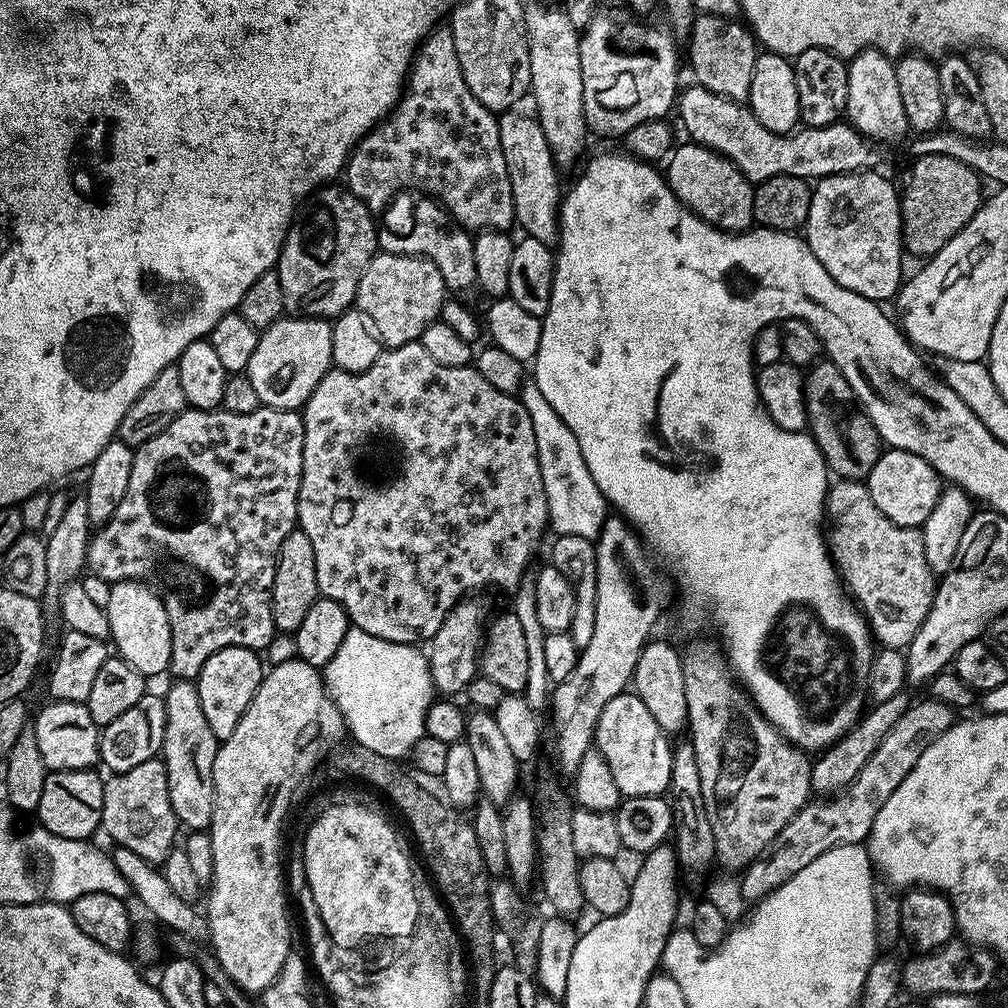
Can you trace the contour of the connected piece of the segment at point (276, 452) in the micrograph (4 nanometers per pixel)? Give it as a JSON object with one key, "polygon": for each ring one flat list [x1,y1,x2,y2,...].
{"polygon":[[261,406,258,410,254,410,250,414,234,414,233,412,225,412,223,410,213,410,203,412,201,408,188,408,178,414,178,418,174,418,174,422,170,422,170,426,166,426,166,430,162,430,162,434,154,434,154,438,150,438,145,444,135,449,136,457,134,458,134,466,130,470,130,482,126,485,126,494,122,497,122,502,118,502,118,508,114,510,114,514,108,519,107,524,97,527,91,533,88,542,88,557,86,559,86,568,89,573,98,578,109,582,117,580,139,580,140,583,148,585,153,592,159,596,162,606,166,606,166,614,170,622,170,630,172,631,172,649,170,650,170,662,168,663,168,672,175,679,195,681,199,677,200,671,204,663,214,655,218,650,223,648,250,648,253,650,261,650,274,637,274,629,272,627,272,583,274,582,274,574,276,573,276,555,282,546,282,538,286,538,286,534,290,534,297,527,296,503,298,502,298,494,300,493,300,475,302,474,302,446,304,445,304,418,299,411,289,410,287,408,269,408]]}

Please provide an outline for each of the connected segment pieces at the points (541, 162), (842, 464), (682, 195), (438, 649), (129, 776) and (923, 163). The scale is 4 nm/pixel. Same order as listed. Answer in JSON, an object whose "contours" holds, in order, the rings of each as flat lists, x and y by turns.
{"contours":[[[521,110,503,113,498,120,498,138,502,142,502,158,506,160,506,174,510,178,513,219,523,229,522,232,537,238,538,242,553,245,559,235,559,207,562,199,562,188,556,172,558,161,552,155,552,147,546,142,546,134,542,134,542,126,535,115,528,116]],[[827,358,817,359,807,369,804,376,804,409,808,412,807,431,816,440,818,448,824,455,829,473,841,480,867,481,882,451,882,441,874,425,858,407,857,398,851,390,850,383,846,382,838,366,832,364]],[[684,142,667,157,666,179,676,199,694,215,724,232,746,232,753,227,753,185,733,164,717,152,695,142]],[[476,598,461,600,450,610,450,614,446,614,438,634,430,641,432,649,427,649,426,652,433,689,448,698,455,697,455,692,463,693,468,683,478,675,478,657,490,612,484,609,482,601,472,599]],[[157,758,134,766,134,770,117,772,104,780,100,828,113,841,113,845,134,850,149,864,163,865,176,840,178,821,170,806,170,790,163,759]],[[926,154,911,161,912,169,900,192,900,217,904,223,904,246,909,257,936,255,954,234,958,234,974,218,980,208,982,177,970,166,942,154]]]}

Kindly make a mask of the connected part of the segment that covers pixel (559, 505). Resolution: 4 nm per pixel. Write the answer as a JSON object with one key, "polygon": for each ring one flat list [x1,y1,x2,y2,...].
{"polygon":[[534,382,521,387,518,399,524,405,526,414,530,414,530,426,534,426,534,442,538,450,538,466,542,470,542,486,546,490,546,506,548,507,549,525,556,530,588,530,599,529,606,519,606,501,598,490,594,478,590,478,590,470,586,466,586,458,582,458,582,449,578,446,578,438,558,418,558,410,542,398,542,390]]}

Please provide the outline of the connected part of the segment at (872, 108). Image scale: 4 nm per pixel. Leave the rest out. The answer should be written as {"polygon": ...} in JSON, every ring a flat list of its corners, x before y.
{"polygon":[[863,48,857,56,847,61,848,97,846,98,846,120,863,136,879,140,889,146,899,136,909,135,906,110,902,110,902,94,898,94,898,78,893,57,879,48]]}

